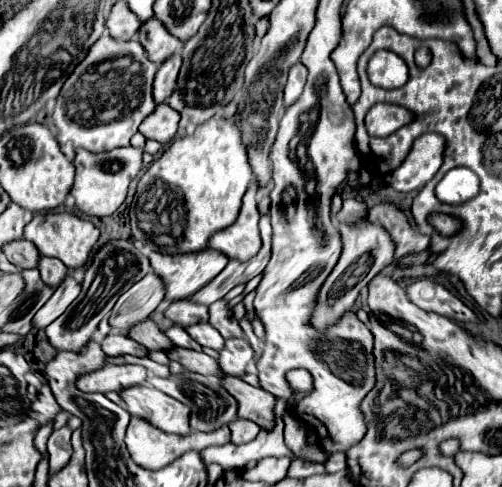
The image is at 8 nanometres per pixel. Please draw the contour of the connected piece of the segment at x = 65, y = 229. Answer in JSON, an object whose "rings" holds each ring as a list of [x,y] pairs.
{"rings":[[[46,212],[46,214],[34,214],[34,218],[24,228],[24,238],[30,240],[44,256],[52,256],[62,260],[68,268],[84,266],[92,246],[96,244],[100,232],[90,220],[82,220],[76,214],[68,212]]]}

